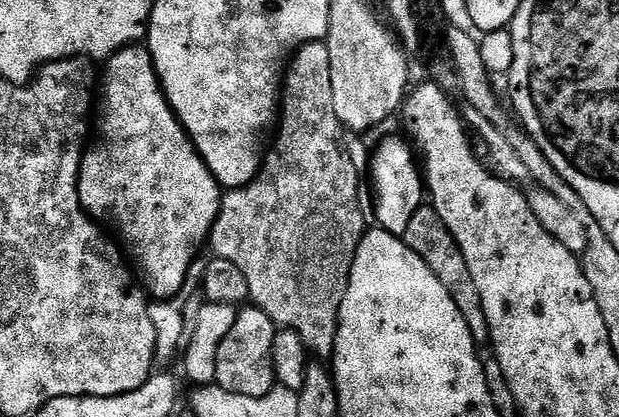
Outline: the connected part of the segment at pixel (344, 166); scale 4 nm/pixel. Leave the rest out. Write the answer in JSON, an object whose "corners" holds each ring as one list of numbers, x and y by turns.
{"corners":[[325,42,306,44,294,53,284,73,284,83,281,85,280,92,278,137,276,137,276,132,272,140,272,147,265,153,262,169,258,171,258,177,251,184,245,184,243,188,227,191,223,195,220,214,210,231,208,248,211,248,209,251,215,257,232,262,244,274,245,281,248,282,248,294,250,296,248,300,253,307,264,310,264,314,268,314,268,318,272,318,272,322,279,329,287,328,296,334,300,334,300,338,306,344,307,349,313,355,314,352,318,355,315,357,330,358,333,357,334,347,336,346,340,306,344,302,344,294,348,294,348,282,352,274,352,266,356,262,356,250,368,231,368,225,366,225,366,212,362,209,362,192,358,189,362,184,361,178,358,177,361,176,360,170,352,162,352,154,348,154,344,129,340,118,336,118,336,105,332,94,332,62,328,62,328,46]]}

